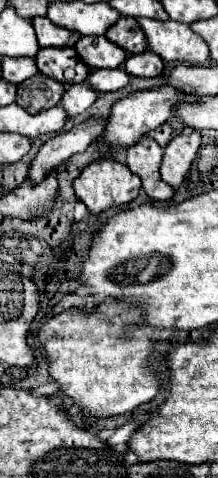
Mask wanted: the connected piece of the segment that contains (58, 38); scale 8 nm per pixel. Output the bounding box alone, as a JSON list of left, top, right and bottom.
[33,18,81,48]

